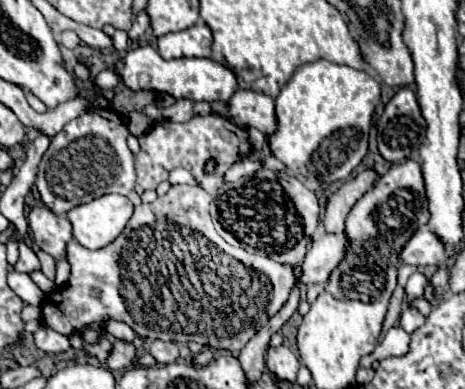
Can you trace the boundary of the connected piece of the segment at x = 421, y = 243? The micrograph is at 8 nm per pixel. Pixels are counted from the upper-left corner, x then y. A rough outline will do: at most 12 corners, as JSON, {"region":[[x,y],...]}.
{"region":[[424,225],[400,251],[400,263],[446,261],[442,241]]}

